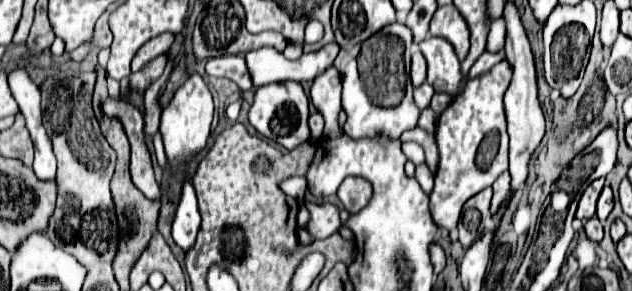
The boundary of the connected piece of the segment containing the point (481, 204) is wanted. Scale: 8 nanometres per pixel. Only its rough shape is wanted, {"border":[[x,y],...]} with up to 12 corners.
{"border":[[492,188],[482,190],[466,202],[466,210],[478,210],[488,218]]}

